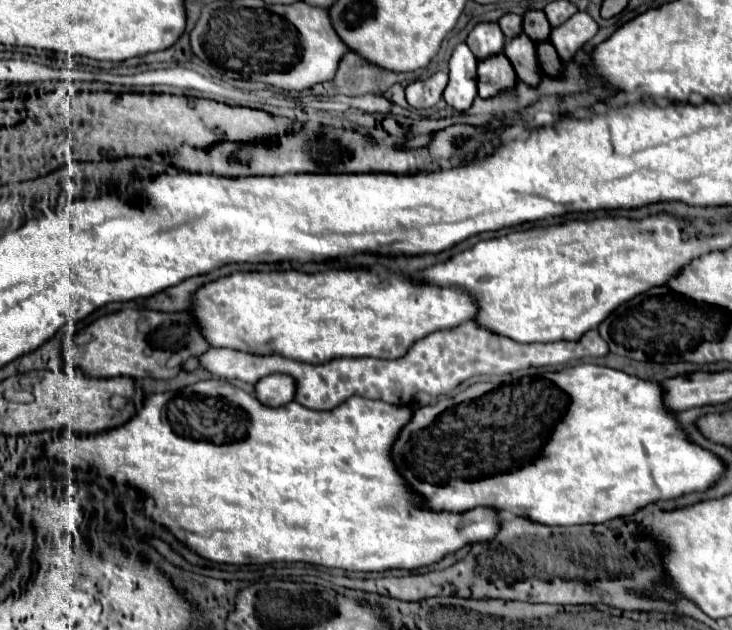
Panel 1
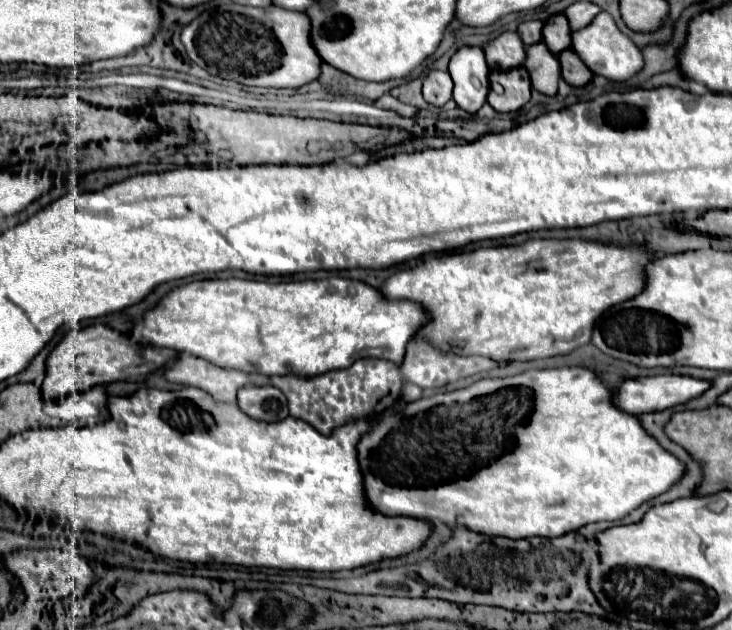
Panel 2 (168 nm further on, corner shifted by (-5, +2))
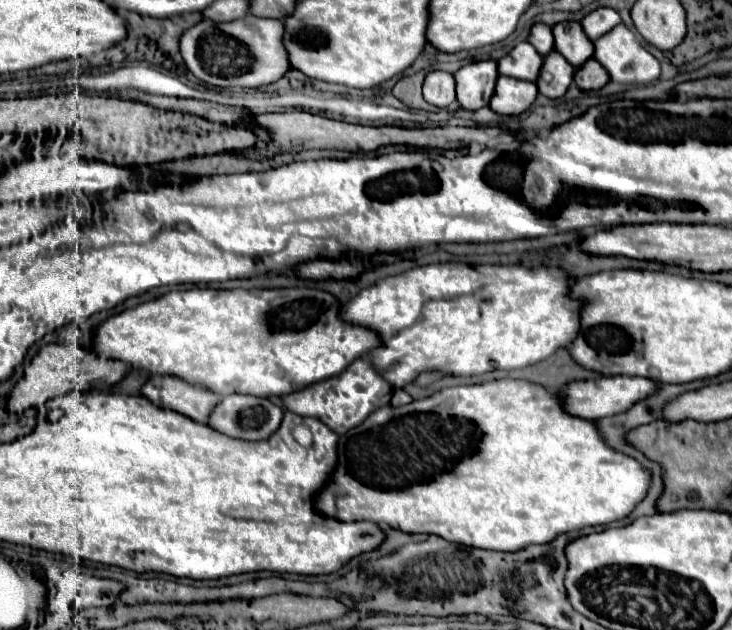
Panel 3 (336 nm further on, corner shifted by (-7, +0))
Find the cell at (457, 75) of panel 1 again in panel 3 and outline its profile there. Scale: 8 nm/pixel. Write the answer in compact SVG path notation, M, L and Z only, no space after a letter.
M495 60L473 62L457 70L455 80L457 80L459 104L465 110L479 110L483 106L489 106L497 78L499 78L499 72L497 72Z

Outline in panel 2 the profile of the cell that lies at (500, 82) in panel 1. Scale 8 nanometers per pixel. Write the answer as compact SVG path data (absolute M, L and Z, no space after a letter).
M523 66L509 68L509 70L491 70L489 78L499 82L505 88L505 94L499 96L493 90L489 92L487 102L497 110L497 112L513 112L525 106L531 98L531 82L529 74Z

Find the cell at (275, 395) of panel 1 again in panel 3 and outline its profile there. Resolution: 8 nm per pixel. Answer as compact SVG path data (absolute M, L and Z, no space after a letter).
M231 394L225 396L209 414L207 418L207 426L231 436L231 438L239 438L239 440L267 440L281 424L283 418L283 410L279 406L275 406L271 400L259 400L255 396L239 396L239 394Z

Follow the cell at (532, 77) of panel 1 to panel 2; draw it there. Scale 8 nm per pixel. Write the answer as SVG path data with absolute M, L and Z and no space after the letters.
M537 42L527 48L525 68L531 78L531 86L539 90L541 94L553 96L557 92L557 82L561 78L559 74L559 62L557 58L547 50L545 42Z

